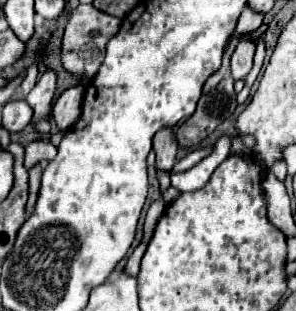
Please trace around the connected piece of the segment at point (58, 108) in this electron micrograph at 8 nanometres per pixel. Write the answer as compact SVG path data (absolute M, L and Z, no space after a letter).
M73 86L57 98L57 102L53 106L53 118L63 132L67 132L79 120L81 104L83 104L83 92L85 92L83 86Z

